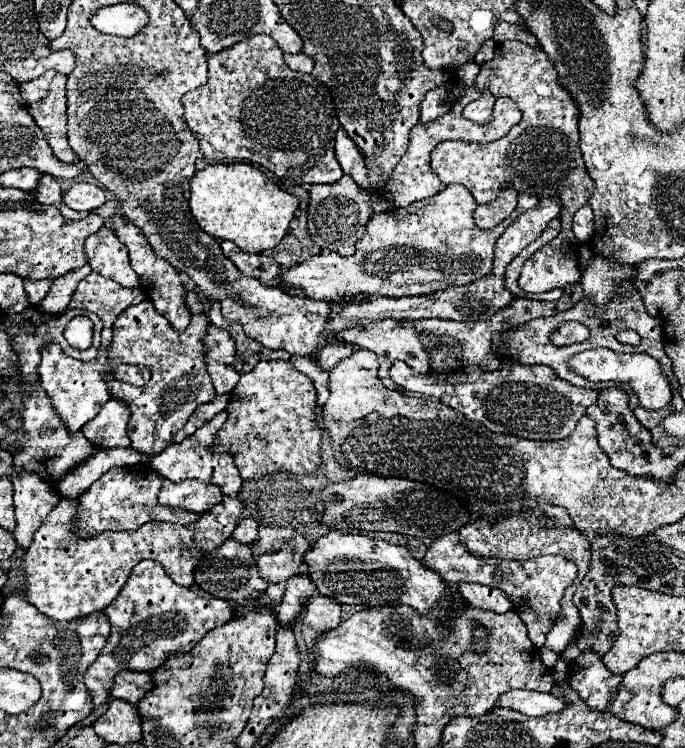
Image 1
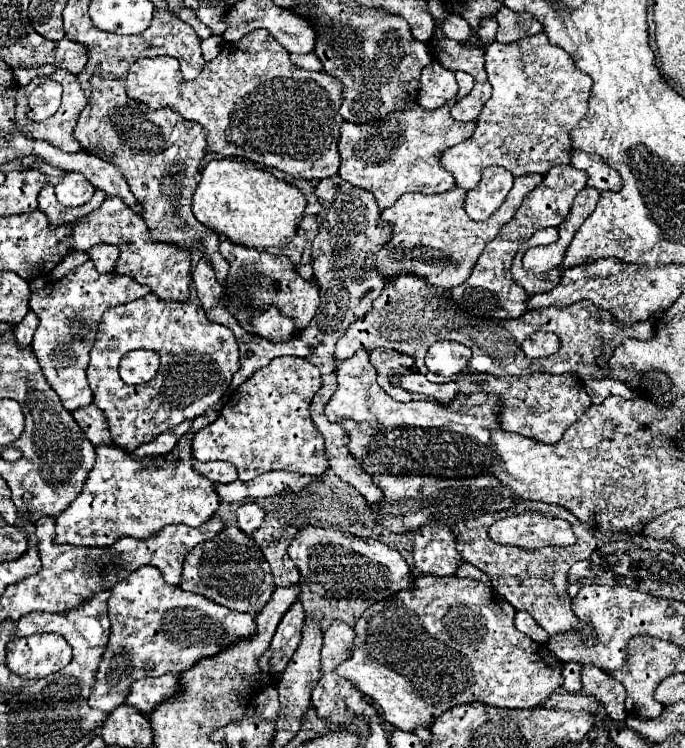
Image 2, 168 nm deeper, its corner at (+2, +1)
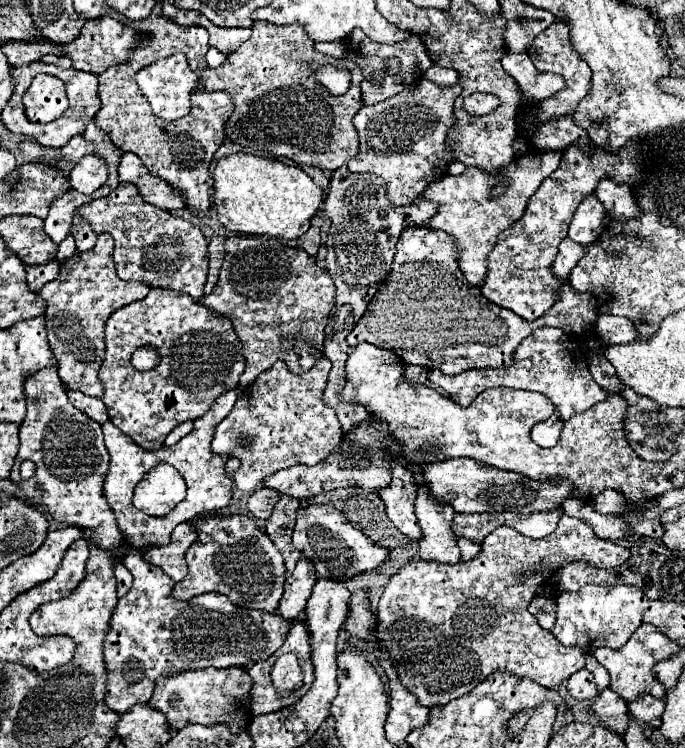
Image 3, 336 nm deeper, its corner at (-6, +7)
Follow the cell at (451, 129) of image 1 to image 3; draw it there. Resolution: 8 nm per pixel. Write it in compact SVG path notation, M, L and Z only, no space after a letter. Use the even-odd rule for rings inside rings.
M426 78L406 86L400 94L374 104L362 106L352 124L360 136L360 152L348 160L350 172L372 172L386 182L386 196L394 206L410 204L428 184L442 180L448 174L448 166L456 162L448 144L448 132L456 124L452 112L454 100L460 96L462 86L440 88Z

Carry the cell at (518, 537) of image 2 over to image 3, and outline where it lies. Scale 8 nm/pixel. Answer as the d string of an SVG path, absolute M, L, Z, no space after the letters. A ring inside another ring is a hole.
M562 516L558 528L540 540L532 540L510 526L500 526L486 536L480 556L470 562L460 564L440 564L440 562L410 562L400 568L384 588L376 610L376 640L388 650L394 668L398 670L400 682L410 694L418 698L420 706L434 708L444 706L450 700L462 698L472 688L476 688L492 672L510 672L518 678L528 678L544 688L558 688L574 672L584 668L584 652L578 648L564 648L552 632L538 626L536 618L528 612L530 600L536 596L540 582L544 582L552 570L574 560L586 560L598 568L616 568L626 562L630 550L612 540L602 540L594 530L572 516ZM542 562L544 572L520 582L520 572L526 572L532 564Z

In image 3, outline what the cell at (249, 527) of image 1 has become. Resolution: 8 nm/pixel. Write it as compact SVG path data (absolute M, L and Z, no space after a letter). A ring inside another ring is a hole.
M258 488L250 500L248 500L248 510L260 518L260 520L266 520L270 514L272 514L272 508L276 506L276 502L280 500L280 494L276 490L270 490L270 488Z

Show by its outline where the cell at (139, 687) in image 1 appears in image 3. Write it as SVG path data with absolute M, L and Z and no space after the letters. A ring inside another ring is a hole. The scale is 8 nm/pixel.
M232 666L232 668L204 668L204 670L182 670L174 674L160 676L154 686L154 694L150 698L150 706L162 712L168 724L176 730L188 724L216 724L226 722L230 724L230 732L240 732L248 726L252 712L248 708L248 692L250 682L246 668Z

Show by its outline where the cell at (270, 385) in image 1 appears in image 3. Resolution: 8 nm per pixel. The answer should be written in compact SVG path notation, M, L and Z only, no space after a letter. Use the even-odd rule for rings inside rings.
M326 358L302 374L294 374L286 362L276 362L246 386L236 400L232 412L216 426L212 452L218 456L236 456L242 466L236 472L234 484L238 490L252 492L264 476L294 464L314 466L322 462L342 440L342 428L332 408L322 404L322 392L332 364Z

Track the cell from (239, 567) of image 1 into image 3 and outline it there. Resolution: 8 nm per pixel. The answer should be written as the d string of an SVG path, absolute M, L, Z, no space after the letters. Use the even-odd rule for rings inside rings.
M208 516L194 520L198 540L188 548L188 574L174 586L174 596L190 600L192 596L218 592L242 608L274 612L284 592L284 560L280 550L248 516Z

